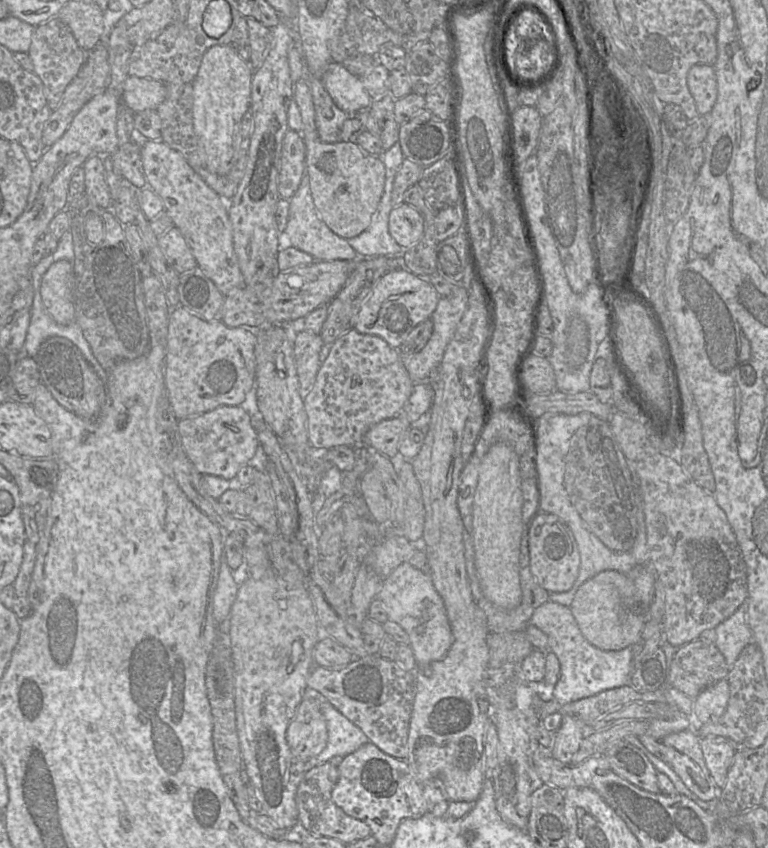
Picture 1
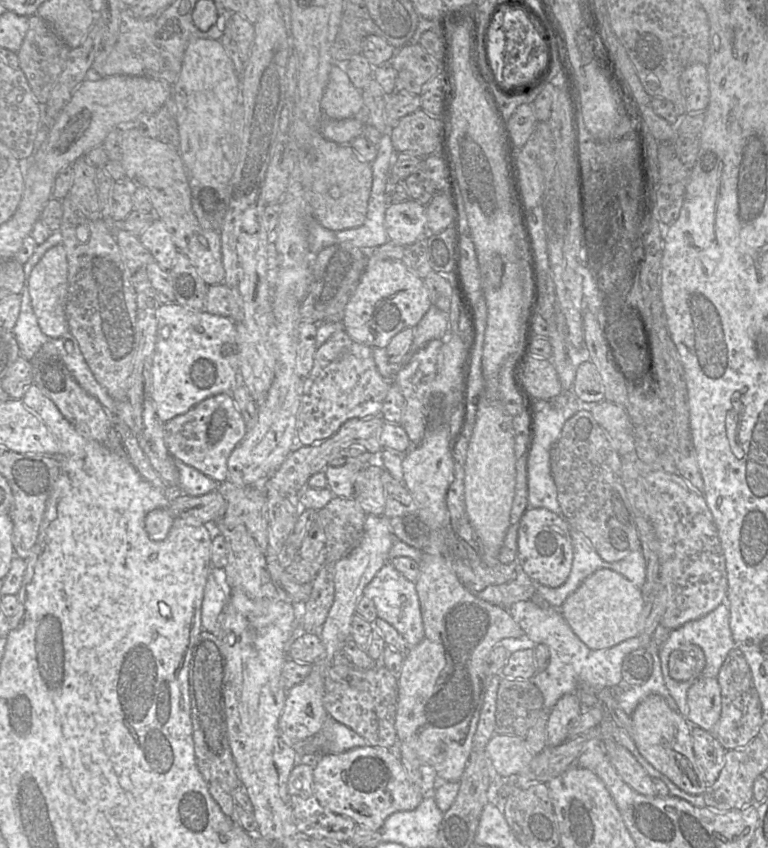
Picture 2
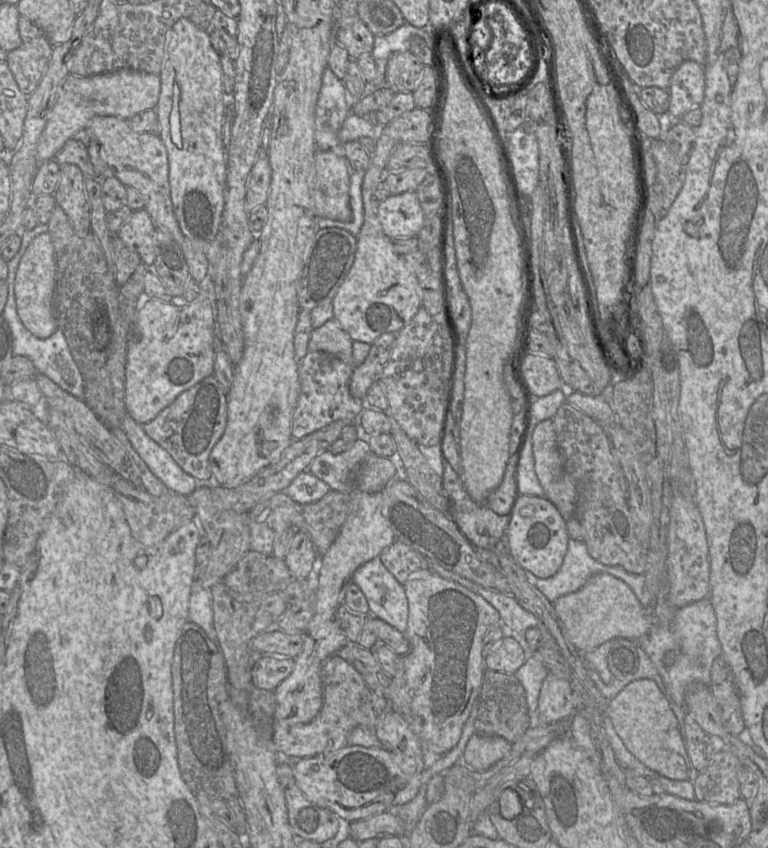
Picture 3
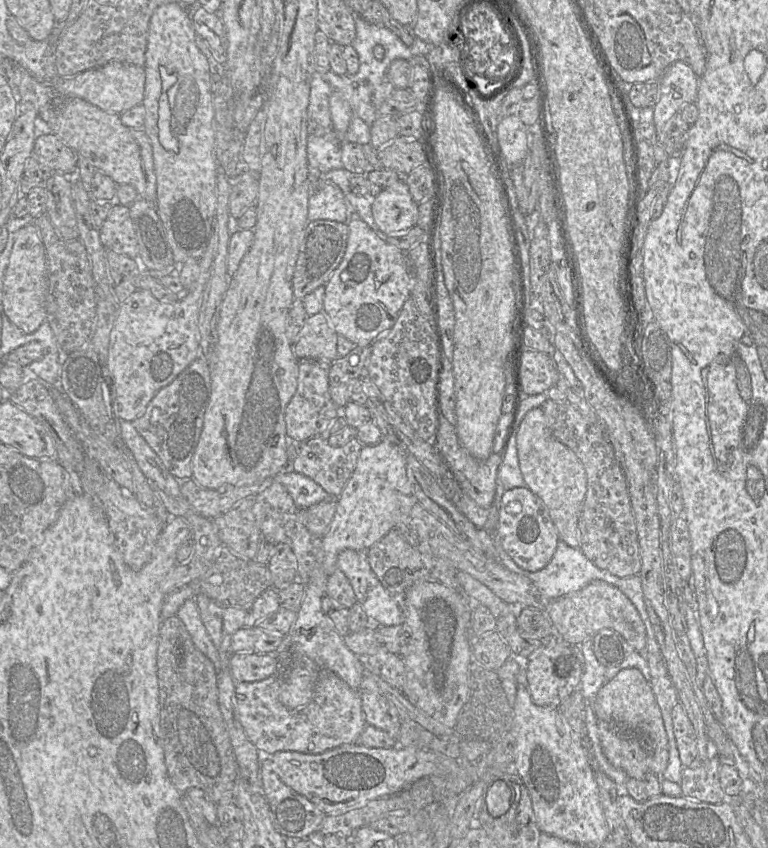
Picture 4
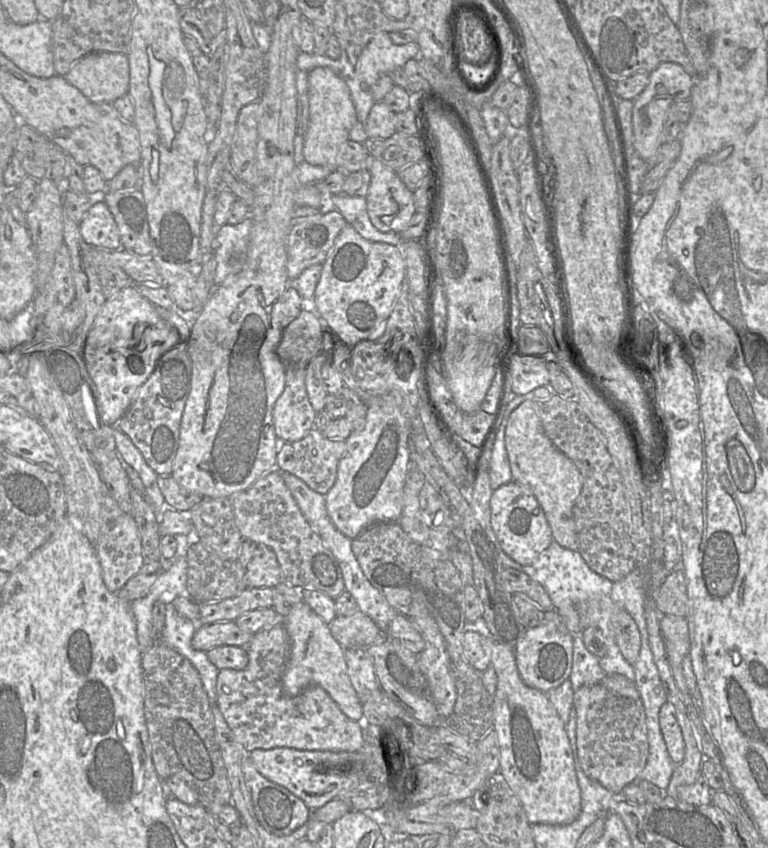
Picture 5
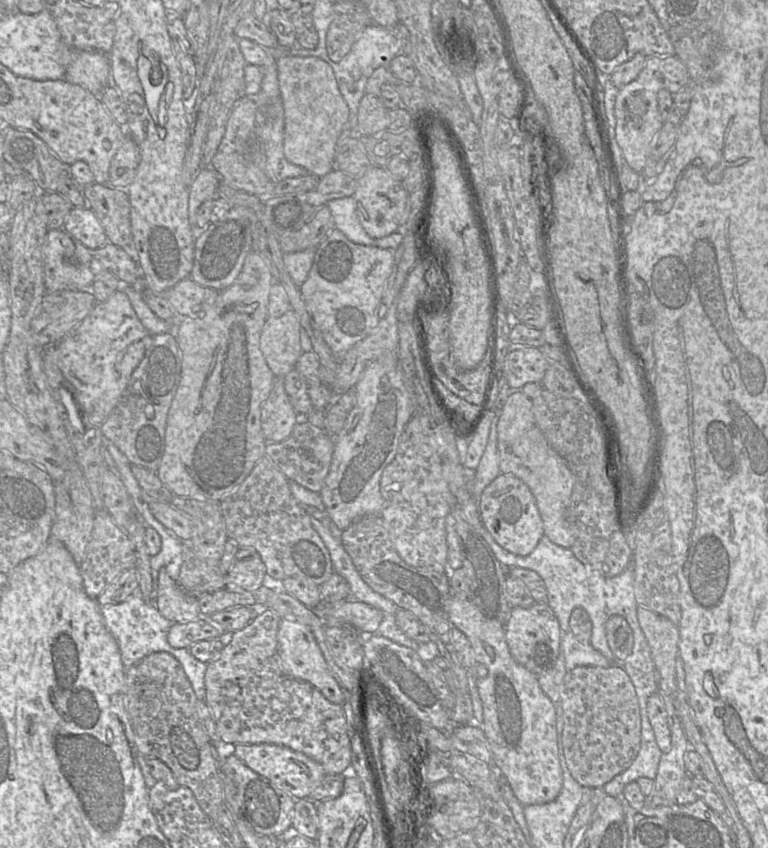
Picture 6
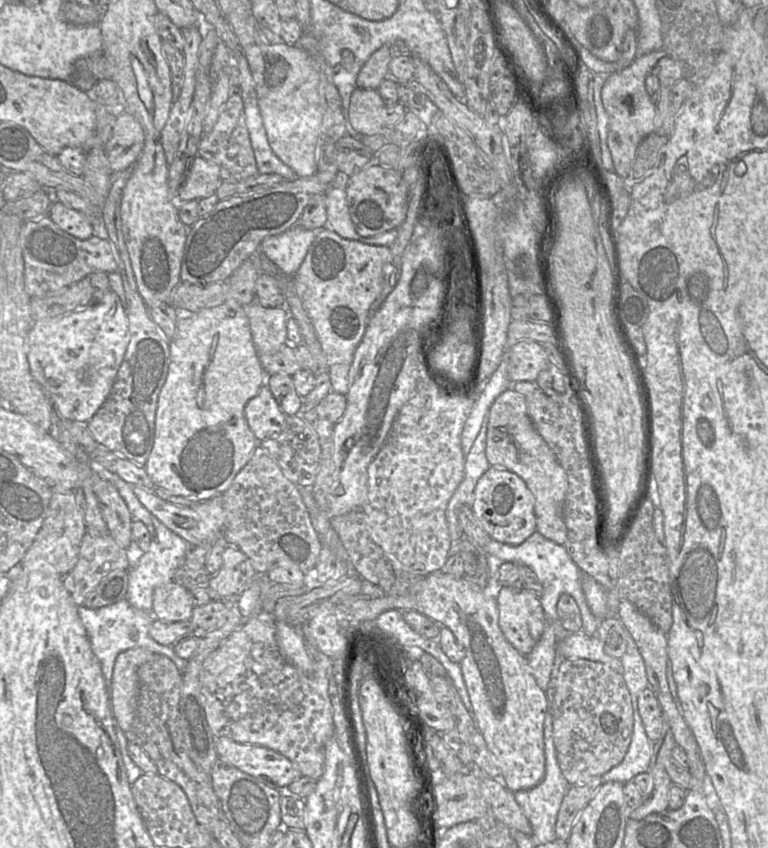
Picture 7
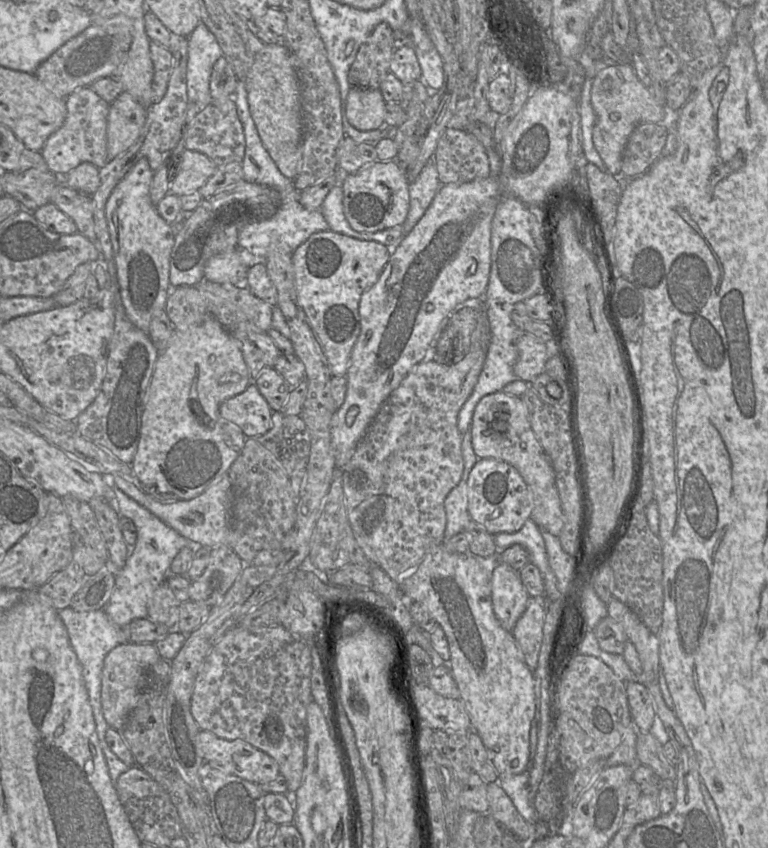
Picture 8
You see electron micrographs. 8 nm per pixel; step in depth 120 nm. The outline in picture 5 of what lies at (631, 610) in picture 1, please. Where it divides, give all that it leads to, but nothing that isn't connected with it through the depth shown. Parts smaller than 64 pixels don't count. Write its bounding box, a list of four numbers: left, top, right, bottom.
[610,605,641,665]

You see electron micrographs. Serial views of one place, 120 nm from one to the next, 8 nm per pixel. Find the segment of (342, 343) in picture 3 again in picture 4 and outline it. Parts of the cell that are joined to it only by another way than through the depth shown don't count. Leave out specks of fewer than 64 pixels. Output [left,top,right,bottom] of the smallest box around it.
[292,311,339,366]

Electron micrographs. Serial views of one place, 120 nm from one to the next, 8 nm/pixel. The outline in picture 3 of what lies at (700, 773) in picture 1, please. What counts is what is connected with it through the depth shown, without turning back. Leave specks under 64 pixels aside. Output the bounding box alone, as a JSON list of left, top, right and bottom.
[605,679,698,781]

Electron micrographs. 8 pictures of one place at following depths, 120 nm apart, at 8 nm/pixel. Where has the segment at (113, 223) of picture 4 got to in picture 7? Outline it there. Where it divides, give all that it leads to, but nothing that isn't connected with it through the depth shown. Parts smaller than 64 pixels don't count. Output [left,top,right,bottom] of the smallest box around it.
[48,201,94,239]

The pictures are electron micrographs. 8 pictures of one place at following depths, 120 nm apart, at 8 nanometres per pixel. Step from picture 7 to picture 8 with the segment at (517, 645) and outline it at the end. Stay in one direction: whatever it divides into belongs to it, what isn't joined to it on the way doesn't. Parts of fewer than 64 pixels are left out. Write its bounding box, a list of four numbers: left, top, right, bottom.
[491,562,530,632]

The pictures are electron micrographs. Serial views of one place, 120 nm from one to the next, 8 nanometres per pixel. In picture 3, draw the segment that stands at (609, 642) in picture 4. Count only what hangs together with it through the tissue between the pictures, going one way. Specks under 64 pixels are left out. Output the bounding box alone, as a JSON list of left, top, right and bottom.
[589,638,667,700]

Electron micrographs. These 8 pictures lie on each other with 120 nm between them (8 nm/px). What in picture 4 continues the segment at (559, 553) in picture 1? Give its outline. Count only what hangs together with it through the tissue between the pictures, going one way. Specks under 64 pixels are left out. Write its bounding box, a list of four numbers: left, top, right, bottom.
[496,487,560,572]

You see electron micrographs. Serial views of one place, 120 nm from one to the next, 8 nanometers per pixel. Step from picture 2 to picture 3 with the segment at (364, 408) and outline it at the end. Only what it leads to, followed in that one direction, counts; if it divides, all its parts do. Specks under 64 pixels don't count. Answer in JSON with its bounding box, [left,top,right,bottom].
[292,350,364,440]

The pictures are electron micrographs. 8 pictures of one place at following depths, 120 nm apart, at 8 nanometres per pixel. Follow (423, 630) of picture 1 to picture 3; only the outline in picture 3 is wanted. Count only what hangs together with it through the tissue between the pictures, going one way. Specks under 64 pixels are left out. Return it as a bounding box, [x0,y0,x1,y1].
[351,558,409,634]

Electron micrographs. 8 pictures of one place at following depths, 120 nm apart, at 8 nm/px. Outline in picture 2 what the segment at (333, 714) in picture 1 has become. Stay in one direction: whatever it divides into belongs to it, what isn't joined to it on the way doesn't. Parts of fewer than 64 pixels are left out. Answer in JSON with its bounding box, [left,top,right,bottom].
[320,716,369,753]

